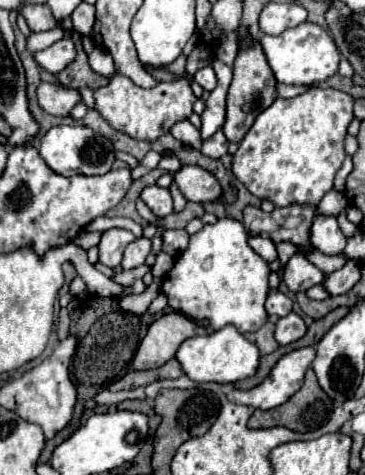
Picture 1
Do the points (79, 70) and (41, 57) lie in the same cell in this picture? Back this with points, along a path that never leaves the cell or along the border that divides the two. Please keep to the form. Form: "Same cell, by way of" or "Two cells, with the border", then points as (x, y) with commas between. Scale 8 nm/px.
Two cells, with the border (56, 75), (62, 69), (69, 66), (70, 63), (73, 63), (76, 56), (74, 43), (70, 39), (64, 38)

